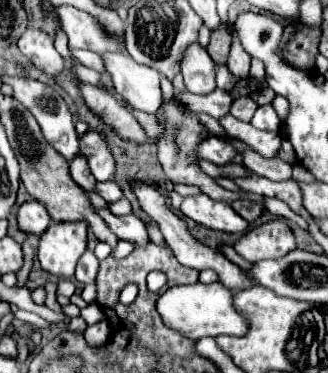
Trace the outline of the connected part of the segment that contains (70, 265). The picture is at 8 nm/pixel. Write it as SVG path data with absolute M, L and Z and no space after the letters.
M52 222L50 228L40 236L38 262L40 262L42 270L70 280L74 276L76 262L80 260L80 256L86 250L86 232L88 232L88 226L84 222Z

